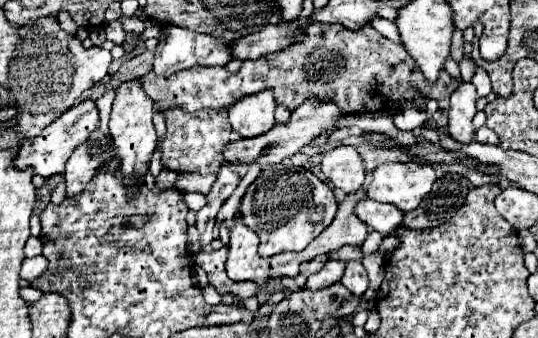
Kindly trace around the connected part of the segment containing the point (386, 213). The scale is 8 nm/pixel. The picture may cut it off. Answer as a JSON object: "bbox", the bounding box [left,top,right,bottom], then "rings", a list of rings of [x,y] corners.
{"bbox":[354,198,402,236],"rings":[[[370,198],[360,200],[356,204],[354,212],[364,224],[368,224],[368,228],[372,228],[384,236],[394,232],[402,222],[402,212],[396,206],[380,204],[380,202],[370,200]]]}

